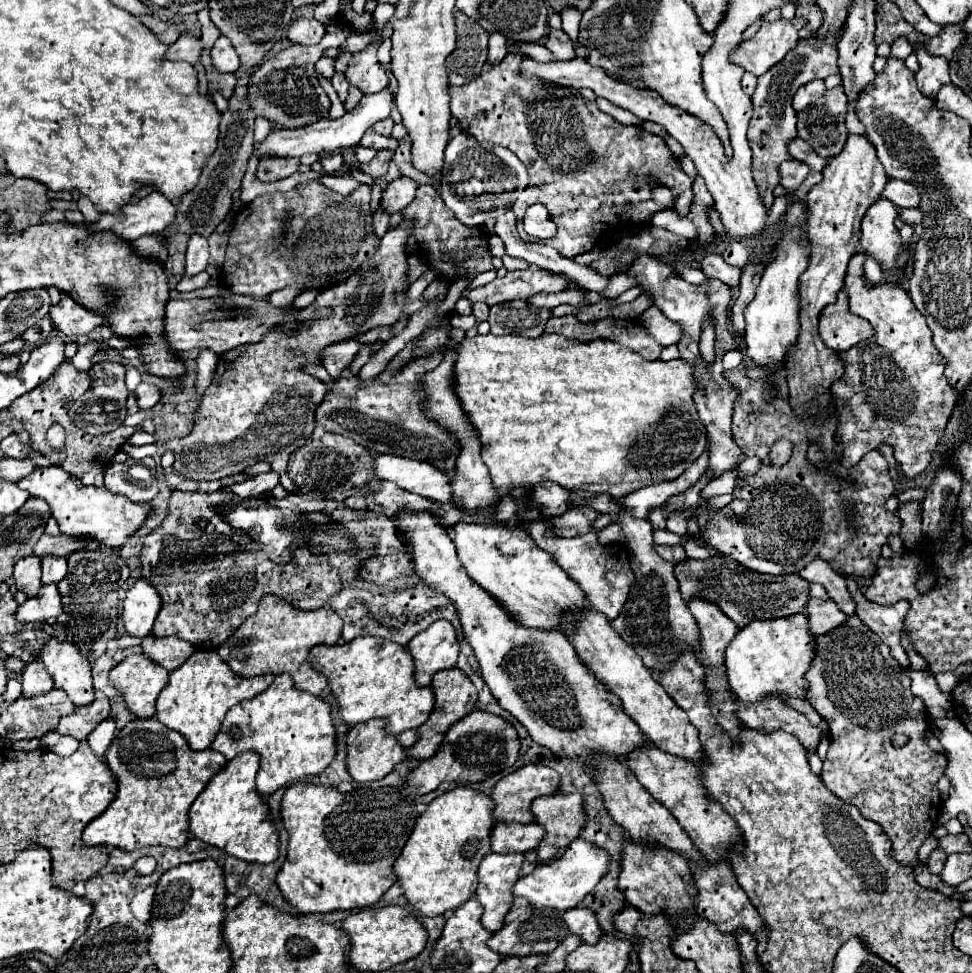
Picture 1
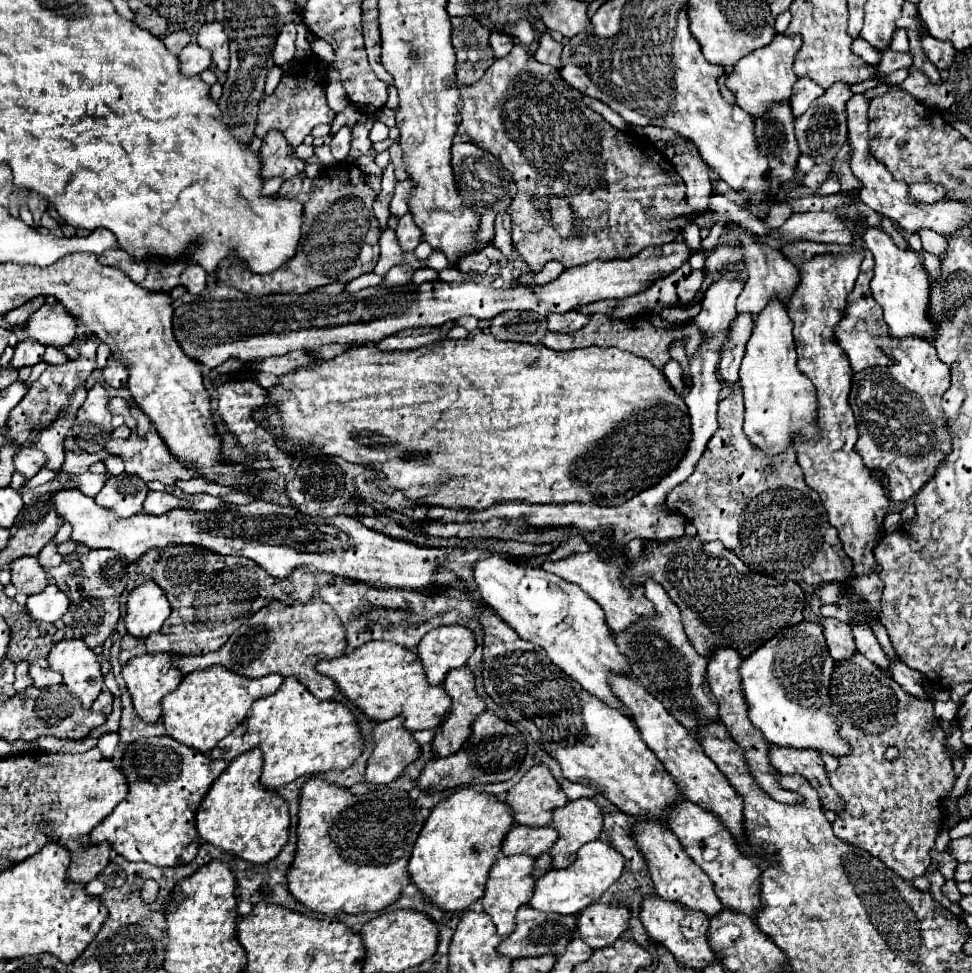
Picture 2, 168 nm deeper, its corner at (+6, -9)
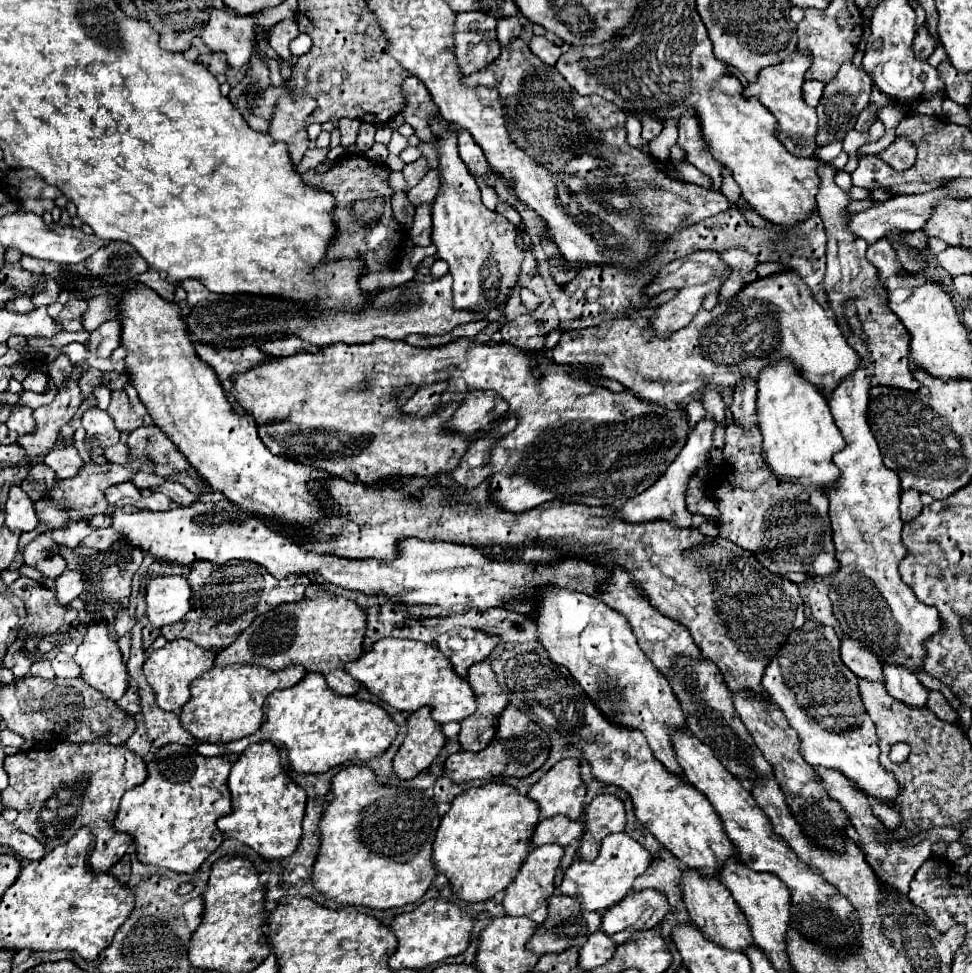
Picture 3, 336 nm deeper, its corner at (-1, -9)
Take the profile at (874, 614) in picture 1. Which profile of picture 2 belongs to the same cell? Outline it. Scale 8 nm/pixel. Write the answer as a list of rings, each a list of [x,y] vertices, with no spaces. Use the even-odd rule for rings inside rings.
[[[899,660],[893,662],[893,674],[891,674],[891,678],[895,682],[899,682],[907,694],[917,696],[917,698],[927,698],[923,686],[921,686],[921,674],[917,674],[911,668],[907,668],[903,662],[899,662]]]

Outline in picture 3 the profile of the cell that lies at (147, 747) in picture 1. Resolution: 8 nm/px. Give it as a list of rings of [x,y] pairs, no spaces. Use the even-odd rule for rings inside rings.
[[[168,744],[154,752],[146,768],[148,776],[144,784],[122,796],[114,828],[134,838],[140,862],[192,874],[222,844],[216,820],[230,812],[230,790],[226,780],[232,758],[204,758],[192,746]]]

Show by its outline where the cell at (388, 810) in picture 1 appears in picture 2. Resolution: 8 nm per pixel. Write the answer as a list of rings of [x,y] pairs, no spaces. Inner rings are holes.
[[[309,778],[301,790],[297,854],[287,874],[291,894],[317,914],[385,910],[411,882],[407,864],[423,824],[415,800],[393,784],[355,796],[325,778]]]

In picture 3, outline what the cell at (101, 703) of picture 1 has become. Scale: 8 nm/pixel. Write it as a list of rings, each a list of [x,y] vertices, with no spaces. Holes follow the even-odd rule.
[[[134,684],[128,686],[128,690],[124,692],[124,696],[116,704],[126,714],[138,714],[140,712],[140,706],[138,706],[138,688]]]

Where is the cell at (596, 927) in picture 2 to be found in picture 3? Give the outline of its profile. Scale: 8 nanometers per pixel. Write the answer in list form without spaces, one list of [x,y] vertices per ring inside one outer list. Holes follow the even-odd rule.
[[[642,890],[628,894],[616,906],[602,914],[602,930],[616,942],[624,944],[634,932],[650,930],[666,914],[670,906],[664,894],[656,890]]]

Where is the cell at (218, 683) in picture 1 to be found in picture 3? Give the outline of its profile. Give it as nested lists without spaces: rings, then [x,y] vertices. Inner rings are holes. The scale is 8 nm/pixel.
[[[234,664],[224,668],[210,668],[198,676],[190,686],[190,702],[182,706],[180,724],[190,732],[198,742],[210,744],[228,744],[244,736],[254,734],[262,724],[262,706],[268,694],[274,690],[290,688],[302,680],[306,670],[302,666],[290,666],[278,672],[270,672],[262,666],[252,664]]]

